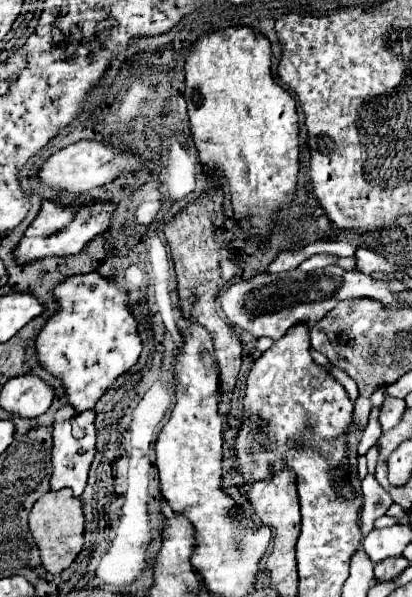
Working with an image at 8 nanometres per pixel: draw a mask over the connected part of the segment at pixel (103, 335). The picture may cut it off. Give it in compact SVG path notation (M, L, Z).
M93 271L63 281L55 289L55 297L59 299L59 313L47 321L37 337L39 361L63 381L69 403L77 411L93 409L117 377L137 363L143 349L129 295L125 289L115 287L111 279Z

